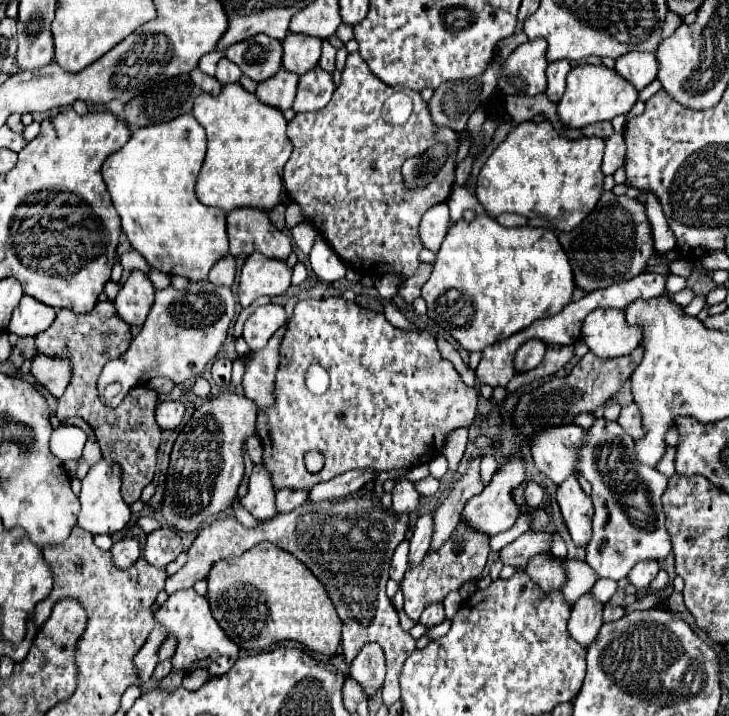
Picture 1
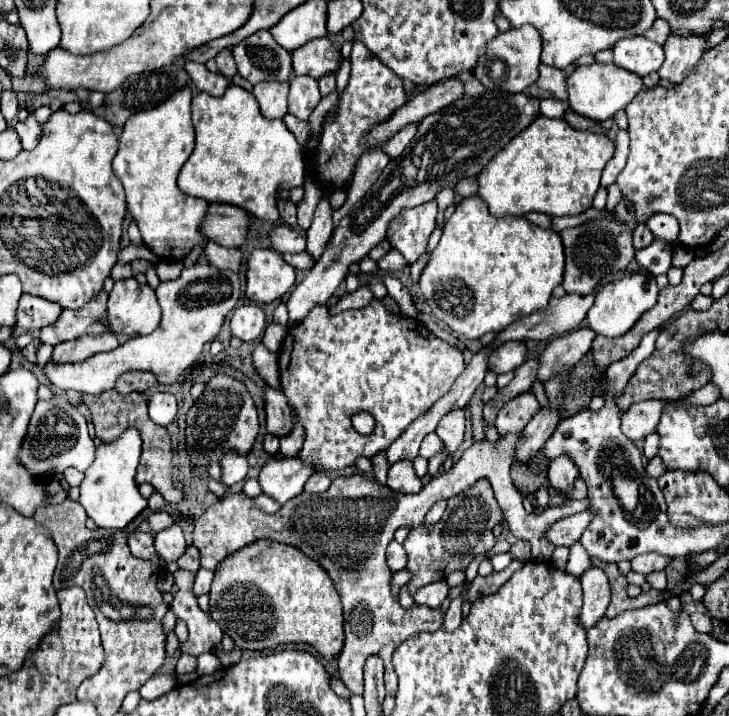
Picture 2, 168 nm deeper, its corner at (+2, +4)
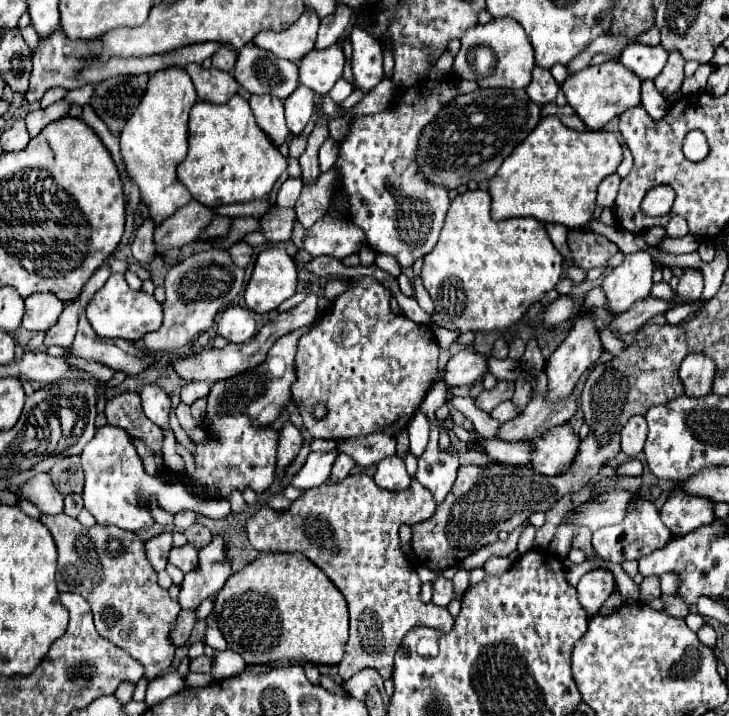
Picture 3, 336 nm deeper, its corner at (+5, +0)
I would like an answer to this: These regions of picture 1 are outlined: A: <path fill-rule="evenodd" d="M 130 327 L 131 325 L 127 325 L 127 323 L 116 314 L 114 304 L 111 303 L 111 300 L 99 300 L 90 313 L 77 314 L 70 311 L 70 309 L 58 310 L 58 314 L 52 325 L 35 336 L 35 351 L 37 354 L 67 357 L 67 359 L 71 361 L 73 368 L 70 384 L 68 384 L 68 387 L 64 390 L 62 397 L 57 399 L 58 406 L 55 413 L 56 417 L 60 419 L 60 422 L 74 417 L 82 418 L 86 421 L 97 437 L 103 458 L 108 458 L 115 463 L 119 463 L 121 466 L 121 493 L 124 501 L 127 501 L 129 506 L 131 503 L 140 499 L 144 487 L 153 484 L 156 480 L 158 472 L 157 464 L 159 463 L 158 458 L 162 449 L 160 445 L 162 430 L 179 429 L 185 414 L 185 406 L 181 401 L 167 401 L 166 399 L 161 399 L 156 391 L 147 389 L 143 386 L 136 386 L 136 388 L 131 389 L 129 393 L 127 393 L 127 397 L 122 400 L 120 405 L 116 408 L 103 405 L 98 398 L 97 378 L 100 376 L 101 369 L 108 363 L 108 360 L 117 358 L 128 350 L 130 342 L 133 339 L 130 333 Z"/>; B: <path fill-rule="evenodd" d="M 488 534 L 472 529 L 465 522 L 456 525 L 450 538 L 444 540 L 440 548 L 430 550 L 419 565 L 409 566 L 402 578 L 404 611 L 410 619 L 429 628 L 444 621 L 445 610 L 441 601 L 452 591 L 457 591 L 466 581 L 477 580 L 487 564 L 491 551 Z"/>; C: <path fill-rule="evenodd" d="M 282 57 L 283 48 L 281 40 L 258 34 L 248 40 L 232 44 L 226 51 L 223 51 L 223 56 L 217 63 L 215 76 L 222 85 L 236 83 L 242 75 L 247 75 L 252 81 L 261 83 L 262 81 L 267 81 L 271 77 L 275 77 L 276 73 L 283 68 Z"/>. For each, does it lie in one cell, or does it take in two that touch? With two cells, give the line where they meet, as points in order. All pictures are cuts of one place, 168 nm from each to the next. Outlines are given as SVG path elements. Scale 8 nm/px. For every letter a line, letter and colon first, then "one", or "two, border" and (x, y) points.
A: two, border (160, 398), (154, 410), (154, 418), (161, 430)
B: two, border (440, 602), (430, 602), (421, 611), (418, 617), (419, 621)
C: two, border (223, 56), (231, 60), (243, 74)

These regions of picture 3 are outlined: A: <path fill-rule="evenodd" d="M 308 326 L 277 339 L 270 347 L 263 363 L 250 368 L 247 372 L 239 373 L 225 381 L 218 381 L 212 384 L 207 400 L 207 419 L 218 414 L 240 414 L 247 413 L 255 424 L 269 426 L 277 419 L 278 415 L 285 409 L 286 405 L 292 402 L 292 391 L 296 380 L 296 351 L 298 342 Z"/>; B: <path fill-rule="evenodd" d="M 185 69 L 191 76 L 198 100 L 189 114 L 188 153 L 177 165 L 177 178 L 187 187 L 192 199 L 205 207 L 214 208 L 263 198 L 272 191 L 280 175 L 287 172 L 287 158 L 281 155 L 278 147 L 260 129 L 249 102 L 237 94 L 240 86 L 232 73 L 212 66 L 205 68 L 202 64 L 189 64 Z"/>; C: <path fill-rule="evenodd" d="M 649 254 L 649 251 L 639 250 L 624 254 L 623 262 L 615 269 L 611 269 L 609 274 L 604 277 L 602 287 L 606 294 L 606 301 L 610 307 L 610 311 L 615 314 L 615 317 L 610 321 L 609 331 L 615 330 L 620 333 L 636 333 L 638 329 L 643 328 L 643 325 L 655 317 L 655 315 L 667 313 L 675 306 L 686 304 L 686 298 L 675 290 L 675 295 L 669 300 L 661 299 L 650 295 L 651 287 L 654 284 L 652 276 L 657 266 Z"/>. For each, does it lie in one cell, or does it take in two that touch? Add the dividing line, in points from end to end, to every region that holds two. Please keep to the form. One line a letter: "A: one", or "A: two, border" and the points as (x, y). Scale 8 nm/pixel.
A: one
B: two, border (236, 94), (222, 103), (198, 100)
C: two, border (650, 295), (634, 302), (625, 311), (615, 315)

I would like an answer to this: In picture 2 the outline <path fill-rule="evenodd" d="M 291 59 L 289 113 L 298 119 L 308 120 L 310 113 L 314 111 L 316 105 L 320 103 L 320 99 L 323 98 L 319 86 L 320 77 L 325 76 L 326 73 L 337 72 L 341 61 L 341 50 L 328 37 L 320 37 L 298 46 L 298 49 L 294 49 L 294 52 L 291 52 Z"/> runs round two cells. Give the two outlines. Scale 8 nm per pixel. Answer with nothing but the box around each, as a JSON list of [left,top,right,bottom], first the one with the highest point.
[[291,37,341,80],[288,75,323,120]]

